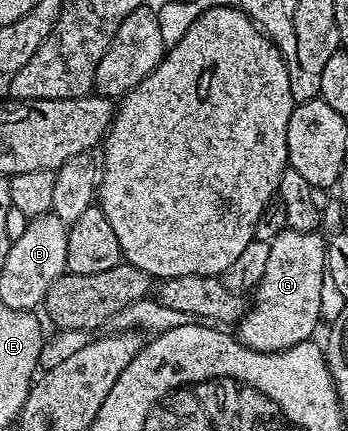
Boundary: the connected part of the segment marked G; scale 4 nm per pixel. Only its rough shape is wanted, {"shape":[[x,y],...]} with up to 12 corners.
{"shape":[[285,229],[237,323],[272,354],[312,341],[327,242]]}

